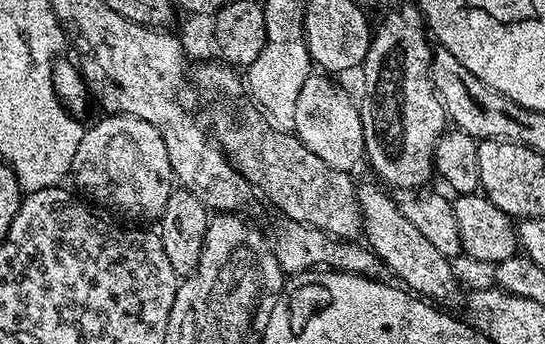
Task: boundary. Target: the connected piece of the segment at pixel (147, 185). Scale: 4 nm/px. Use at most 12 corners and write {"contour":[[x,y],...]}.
{"contour":[[114,114],[84,131],[70,175],[132,221],[173,191],[161,134]]}

